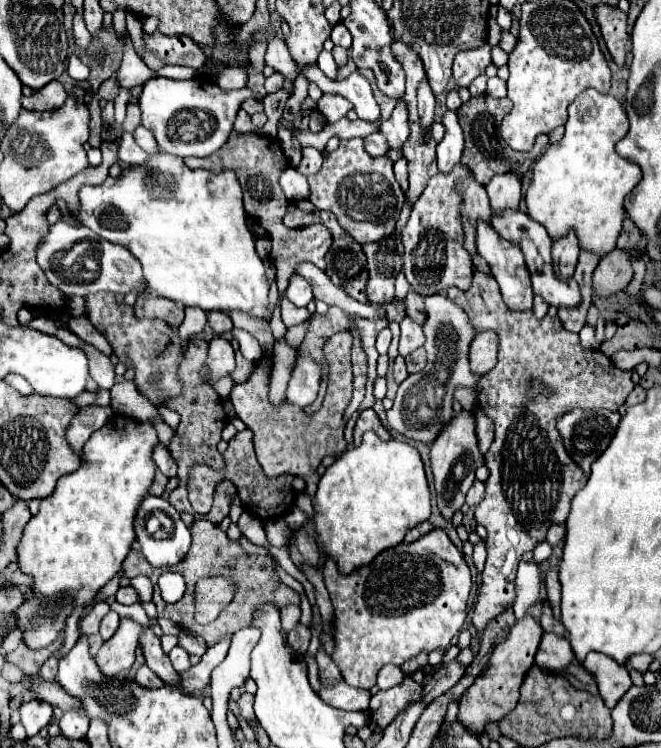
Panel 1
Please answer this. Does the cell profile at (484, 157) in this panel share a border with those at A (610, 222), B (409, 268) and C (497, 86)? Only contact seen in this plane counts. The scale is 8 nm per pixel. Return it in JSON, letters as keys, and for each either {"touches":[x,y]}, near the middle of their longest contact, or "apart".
{"A":{"touches":[540,156]},"B":{"touches":[468,168]},"C":{"touches":[495,96]}}

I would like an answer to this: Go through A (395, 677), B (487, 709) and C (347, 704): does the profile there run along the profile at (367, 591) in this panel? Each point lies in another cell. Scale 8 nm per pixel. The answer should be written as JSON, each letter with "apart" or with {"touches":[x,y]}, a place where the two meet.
{"A":{"touches":[382,667]},"B":"apart","C":{"touches":[355,686]}}

